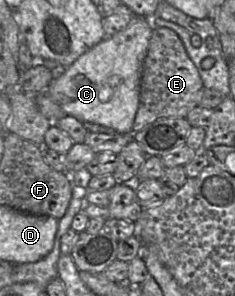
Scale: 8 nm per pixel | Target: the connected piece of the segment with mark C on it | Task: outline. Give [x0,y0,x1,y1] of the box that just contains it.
[46,16,153,134]

